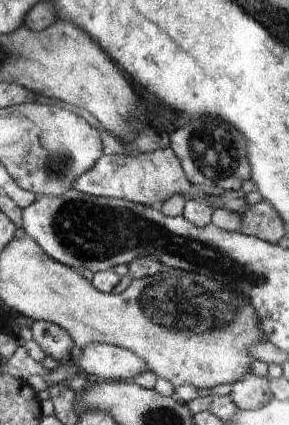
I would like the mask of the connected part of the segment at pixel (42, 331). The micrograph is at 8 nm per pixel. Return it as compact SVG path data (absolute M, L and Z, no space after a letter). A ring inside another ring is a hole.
M36 320L30 324L33 340L46 356L51 356L60 363L73 363L72 349L75 342L65 328L42 320Z

